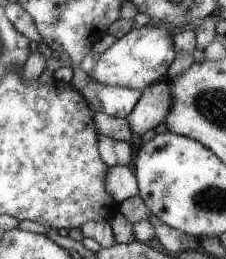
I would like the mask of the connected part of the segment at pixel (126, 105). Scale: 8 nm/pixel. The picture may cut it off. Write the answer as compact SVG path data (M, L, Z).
M87 85L81 90L81 94L86 99L91 100L95 97L99 100L102 112L112 117L126 118L135 106L136 100L140 97L140 90L128 89L125 87L110 87L109 85Z

